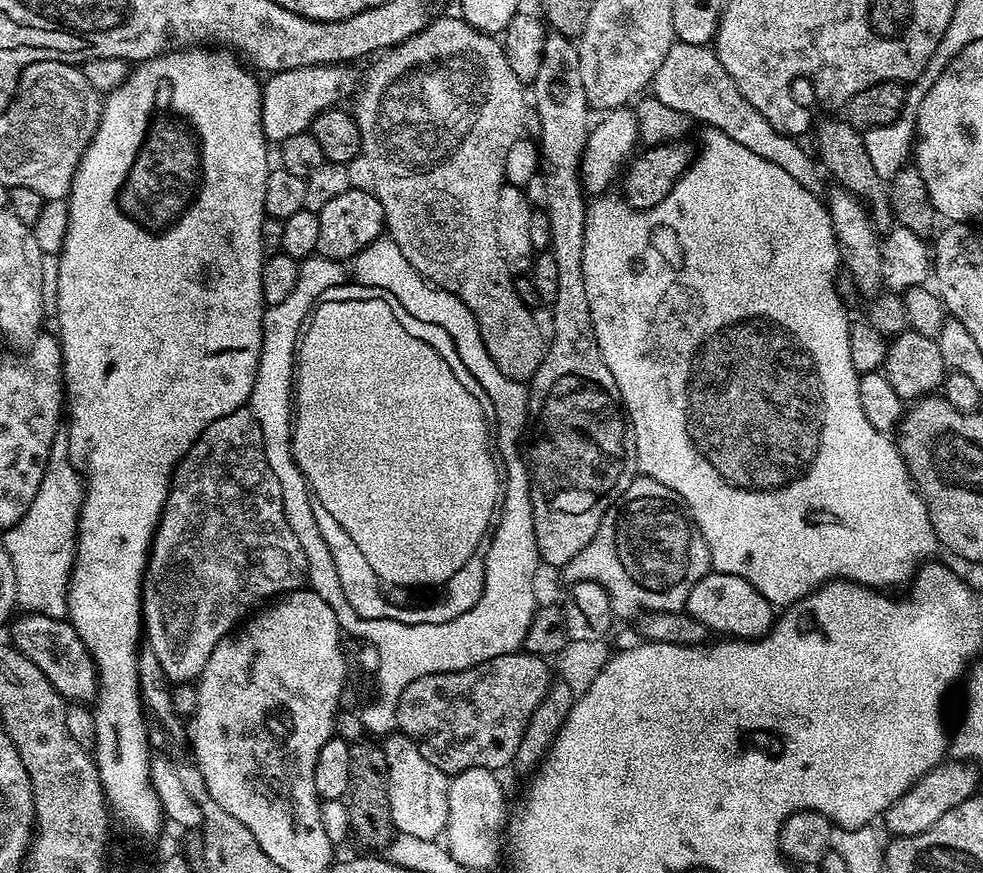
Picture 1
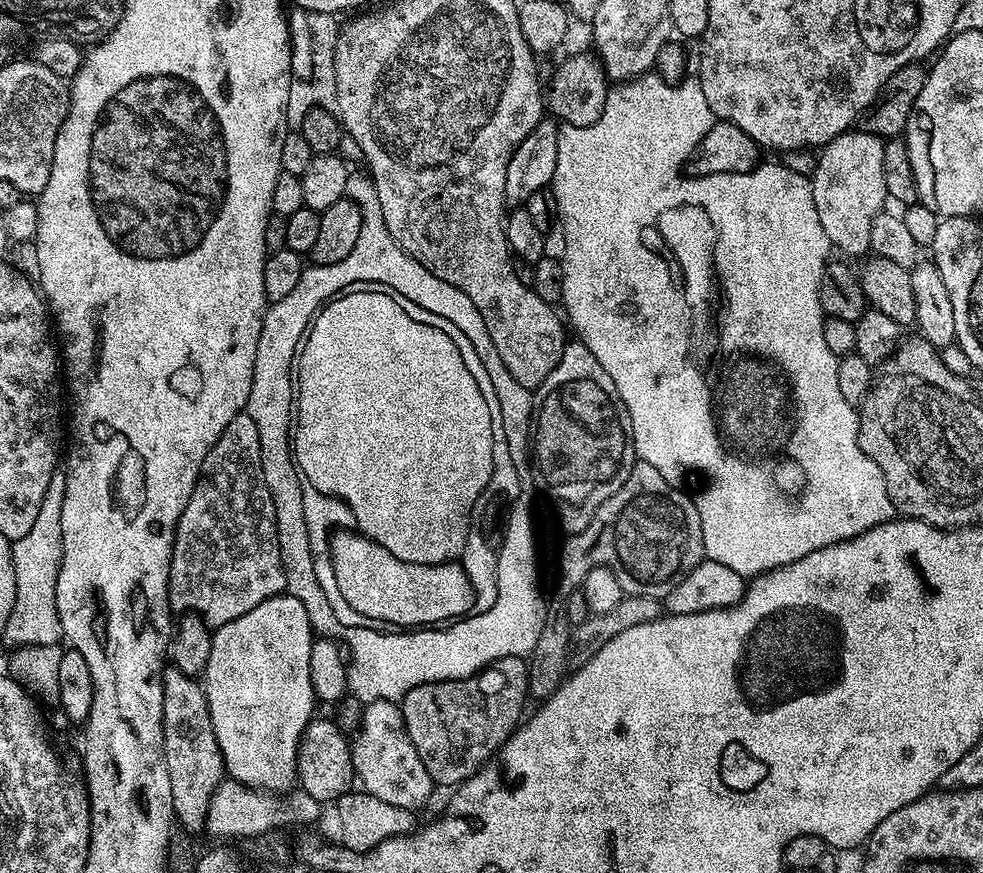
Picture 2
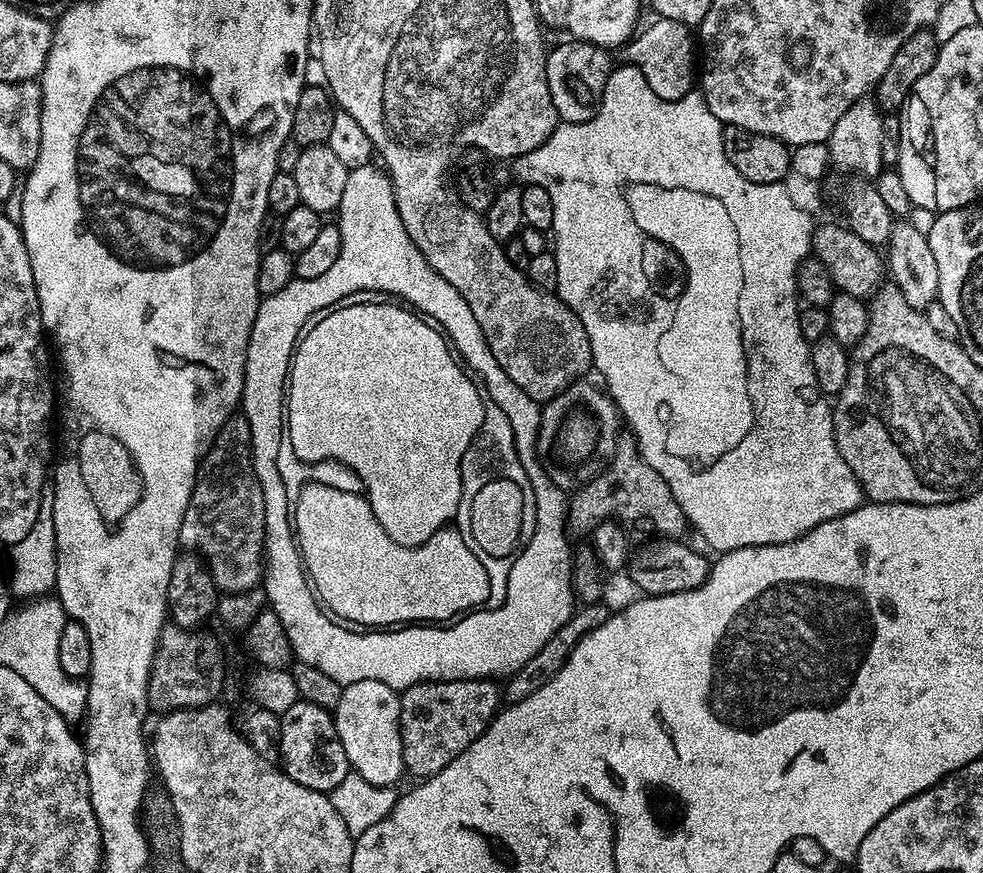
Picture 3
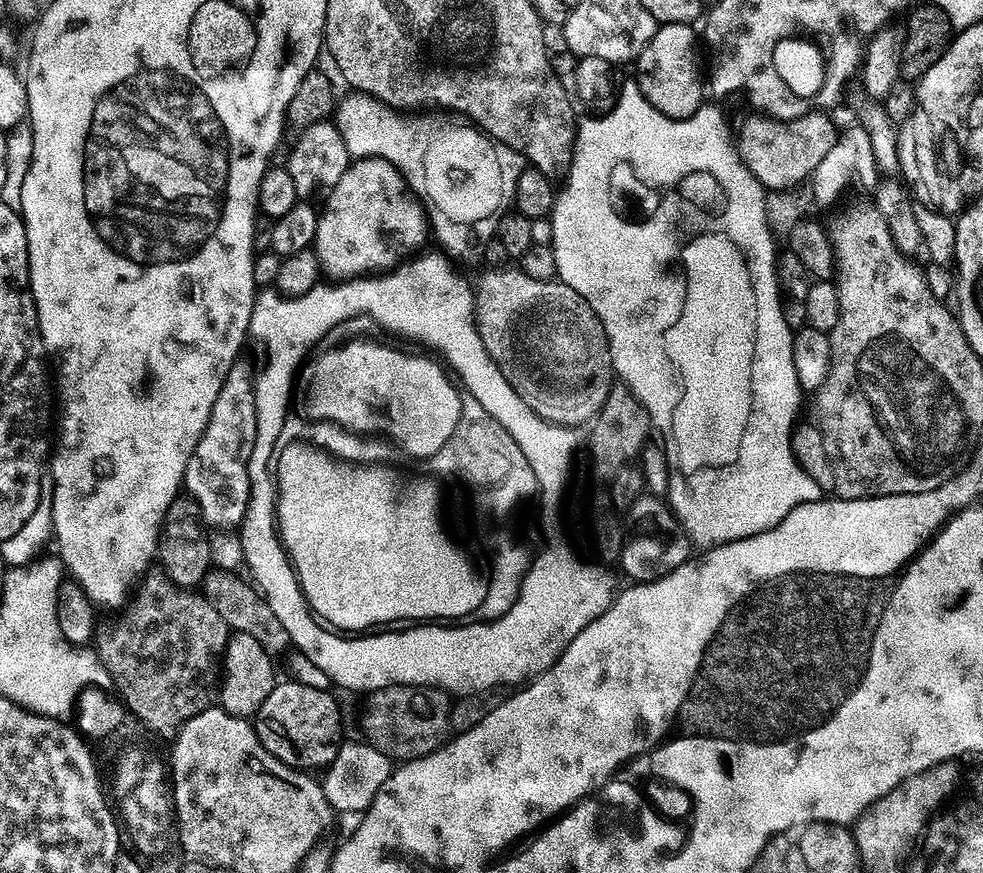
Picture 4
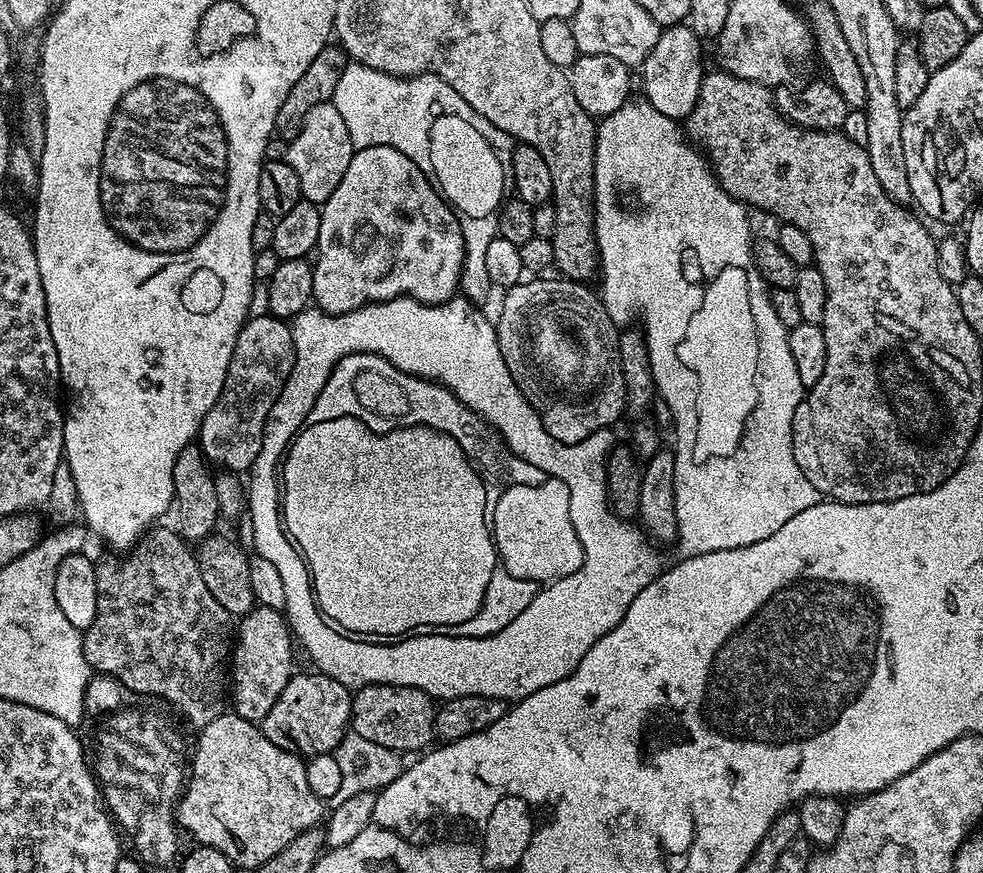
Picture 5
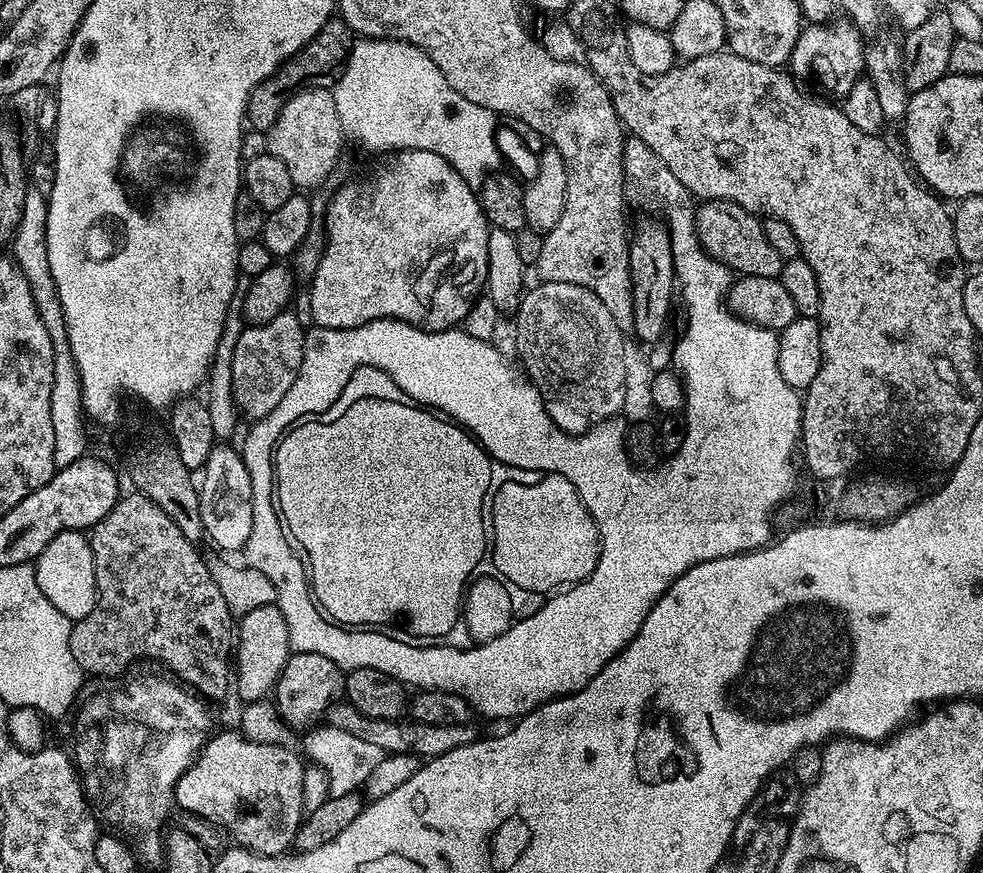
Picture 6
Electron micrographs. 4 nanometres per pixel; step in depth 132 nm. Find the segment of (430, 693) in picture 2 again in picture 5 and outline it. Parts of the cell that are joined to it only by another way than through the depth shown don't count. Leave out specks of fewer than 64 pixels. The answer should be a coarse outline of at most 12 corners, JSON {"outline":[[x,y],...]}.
{"outline":[[355,689],[351,731],[401,754],[433,743],[433,697]]}

